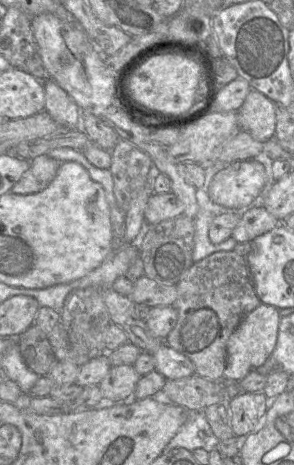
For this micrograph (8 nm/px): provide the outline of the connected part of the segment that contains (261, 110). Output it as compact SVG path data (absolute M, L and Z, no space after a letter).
M251 89L237 111L240 128L256 140L266 142L275 134L275 106L263 93Z

